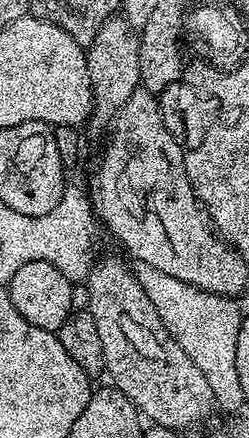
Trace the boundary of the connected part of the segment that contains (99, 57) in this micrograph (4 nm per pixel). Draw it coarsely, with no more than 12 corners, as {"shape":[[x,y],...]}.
{"shape":[[113,16],[86,47],[95,97],[106,131],[141,86],[139,35]]}

